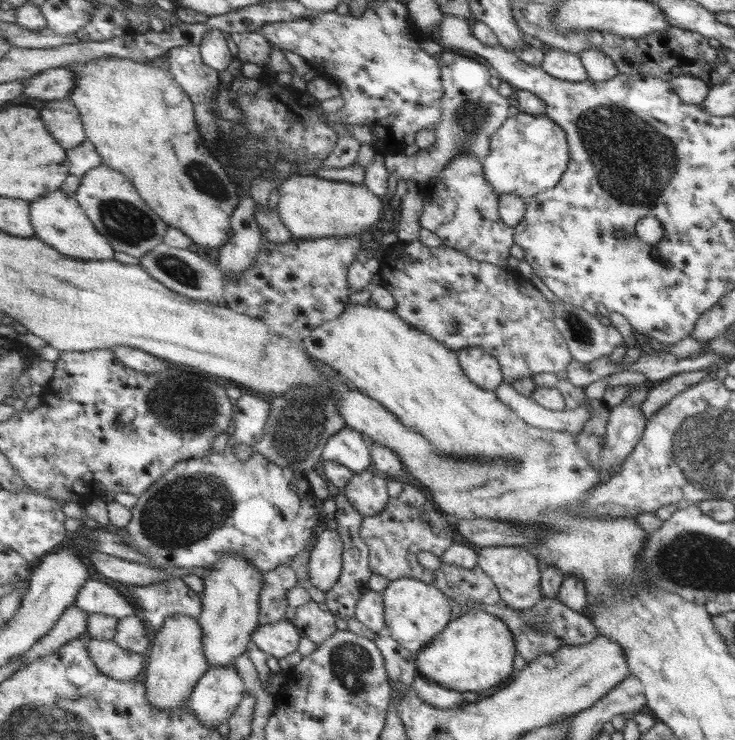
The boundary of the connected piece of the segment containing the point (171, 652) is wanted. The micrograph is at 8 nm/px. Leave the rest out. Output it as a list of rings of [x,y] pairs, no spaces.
[[[189,615],[171,617],[157,633],[153,633],[153,644],[144,677],[149,702],[163,710],[171,710],[190,700],[190,694],[194,692],[199,679],[210,669],[204,653],[203,639],[203,629],[198,619]]]

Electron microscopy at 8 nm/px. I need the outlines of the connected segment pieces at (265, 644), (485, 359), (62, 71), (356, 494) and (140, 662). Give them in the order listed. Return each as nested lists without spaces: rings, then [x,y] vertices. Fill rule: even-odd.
[[[282,620],[275,624],[260,624],[252,635],[253,642],[278,660],[297,652],[302,631],[292,621]]]
[[[470,347],[458,351],[463,370],[477,386],[495,391],[504,381],[501,363],[484,348]]]
[[[57,67],[25,80],[24,95],[37,100],[56,101],[70,96],[76,85],[72,68]]]
[[[367,471],[355,474],[344,494],[364,518],[383,513],[390,504],[387,480]]]
[[[89,639],[86,645],[92,661],[110,678],[129,682],[144,672],[145,656],[121,648],[114,640]]]

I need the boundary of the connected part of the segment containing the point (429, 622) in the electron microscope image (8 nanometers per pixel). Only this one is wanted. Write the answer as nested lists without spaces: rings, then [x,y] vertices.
[[[414,578],[391,580],[384,595],[386,626],[389,634],[411,652],[424,649],[453,620],[450,598],[439,587]]]

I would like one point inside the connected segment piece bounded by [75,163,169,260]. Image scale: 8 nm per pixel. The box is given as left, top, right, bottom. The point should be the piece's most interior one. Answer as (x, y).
(111, 200)

